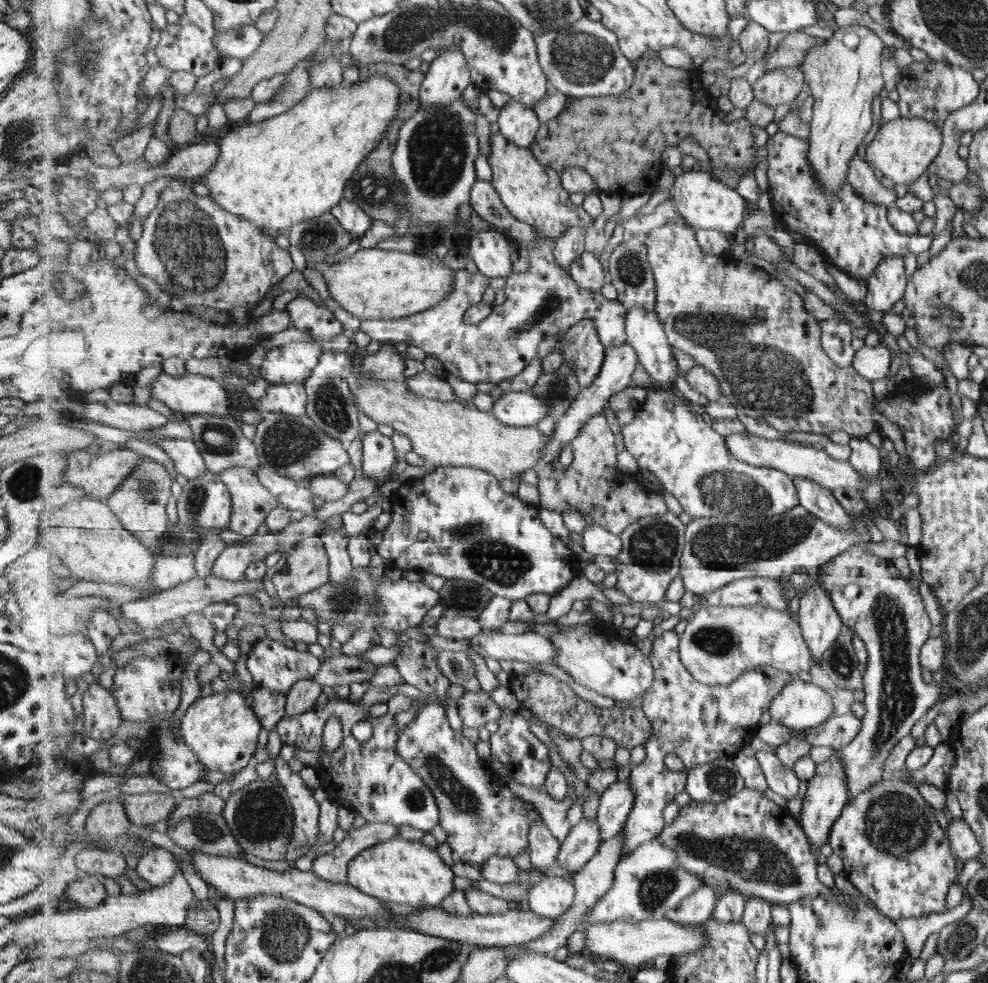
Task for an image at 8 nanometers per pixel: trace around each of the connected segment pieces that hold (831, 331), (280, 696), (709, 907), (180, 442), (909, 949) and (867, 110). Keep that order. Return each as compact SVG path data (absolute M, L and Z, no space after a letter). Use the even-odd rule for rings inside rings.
M831 318L821 321L822 334L822 345L826 349L827 354L838 365L840 368L851 368L856 355L855 348L851 346L853 342L853 326L849 321L842 320L841 318Z
M256 685L250 692L251 706L258 714L265 729L276 728L286 716L288 696L279 691L264 689Z
M703 886L683 899L677 908L667 910L664 918L679 924L703 924L715 912L719 896L713 887Z
M167 437L159 441L159 447L169 455L175 470L187 479L195 479L205 475L207 466L198 444L192 439L173 439Z
M962 897L960 903L949 911L941 913L929 913L918 917L907 917L904 919L893 919L897 930L903 934L903 944L905 944L905 956L910 962L918 958L923 942L931 932L938 932L947 924L951 924L959 918L963 918L971 909L971 903Z
M855 23L835 28L827 46L821 41L806 53L807 60L801 68L814 100L808 164L829 194L841 192L839 188L849 179L851 160L873 128L873 98L881 95L887 83L881 66L889 52L886 48L873 30Z

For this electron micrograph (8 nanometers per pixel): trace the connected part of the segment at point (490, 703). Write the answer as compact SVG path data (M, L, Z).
M481 689L465 690L462 697L455 702L464 726L469 728L477 729L481 726L491 728L504 716L503 708L491 698L489 692Z

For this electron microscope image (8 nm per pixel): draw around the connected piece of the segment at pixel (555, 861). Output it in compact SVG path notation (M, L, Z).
M535 820L531 824L529 832L531 864L543 870L546 878L563 876L574 882L575 873L571 873L567 867L559 866L562 844L551 834L551 830L543 823L543 820Z

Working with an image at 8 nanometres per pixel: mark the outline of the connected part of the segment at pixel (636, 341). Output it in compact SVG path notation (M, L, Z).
M629 308L627 338L639 354L638 362L659 383L679 378L679 362L656 310Z

